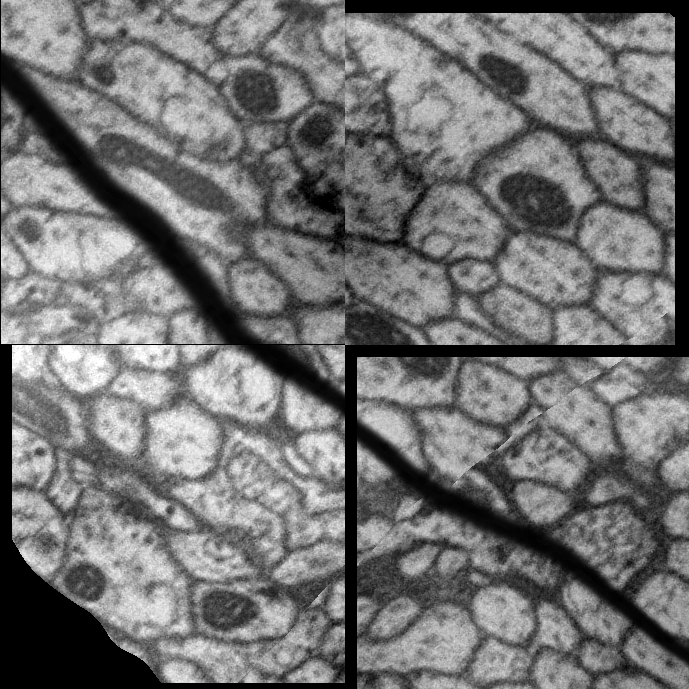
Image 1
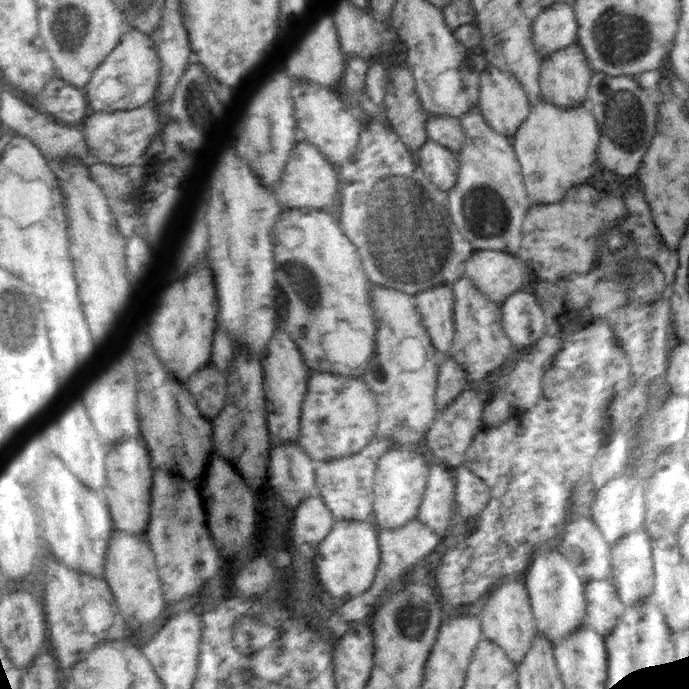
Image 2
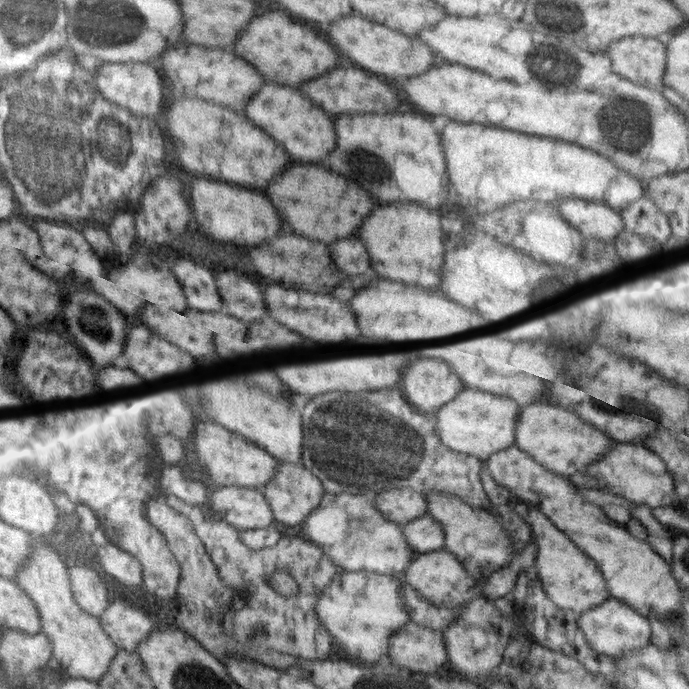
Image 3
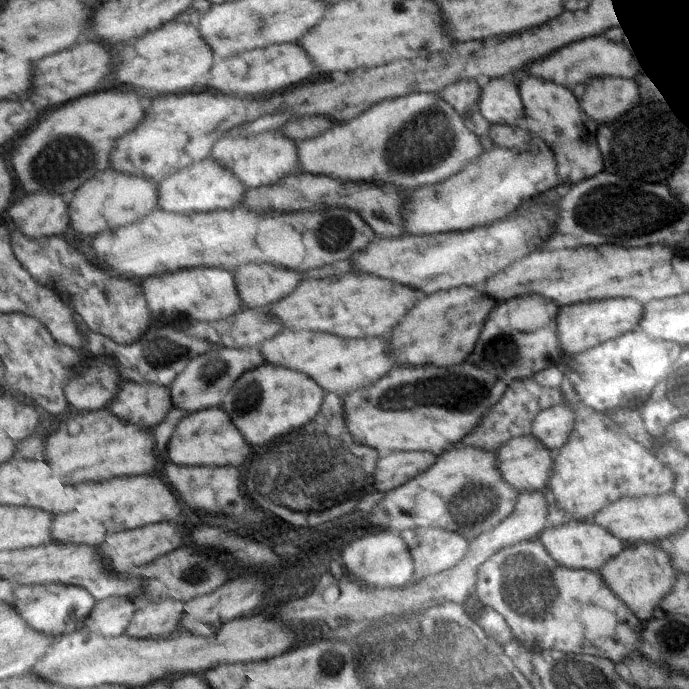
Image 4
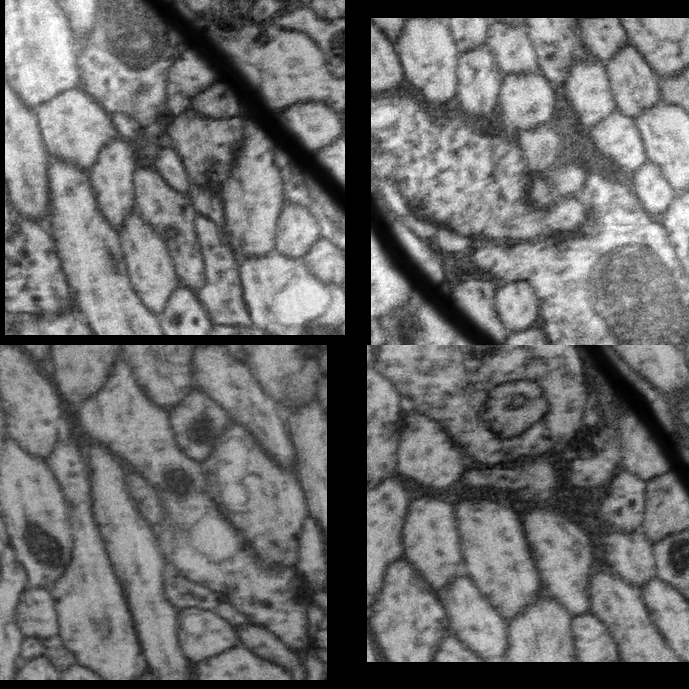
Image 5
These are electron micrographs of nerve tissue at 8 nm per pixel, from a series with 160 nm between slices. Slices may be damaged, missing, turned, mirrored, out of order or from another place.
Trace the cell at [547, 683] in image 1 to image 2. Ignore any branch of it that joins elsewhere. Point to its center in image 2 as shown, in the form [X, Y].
[633, 572]

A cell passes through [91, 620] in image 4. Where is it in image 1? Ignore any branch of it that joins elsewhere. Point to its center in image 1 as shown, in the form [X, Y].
[594, 658]

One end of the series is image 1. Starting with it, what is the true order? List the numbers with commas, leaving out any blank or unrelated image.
1, 3, 2, 5, 4

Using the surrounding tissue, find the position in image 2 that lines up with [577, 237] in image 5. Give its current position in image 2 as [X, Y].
[596, 342]

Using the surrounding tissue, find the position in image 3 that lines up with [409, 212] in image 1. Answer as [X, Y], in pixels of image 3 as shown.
[429, 258]

